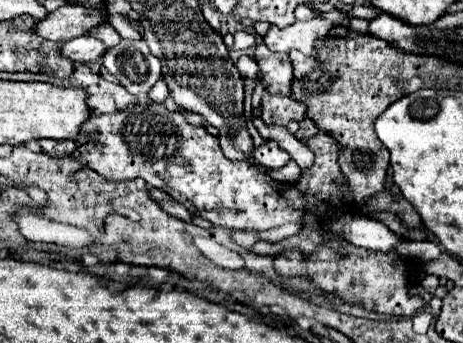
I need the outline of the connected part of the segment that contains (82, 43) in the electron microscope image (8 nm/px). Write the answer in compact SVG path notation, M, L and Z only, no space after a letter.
M82 35L62 45L62 55L78 63L100 61L102 53L106 53L106 45L92 35Z

